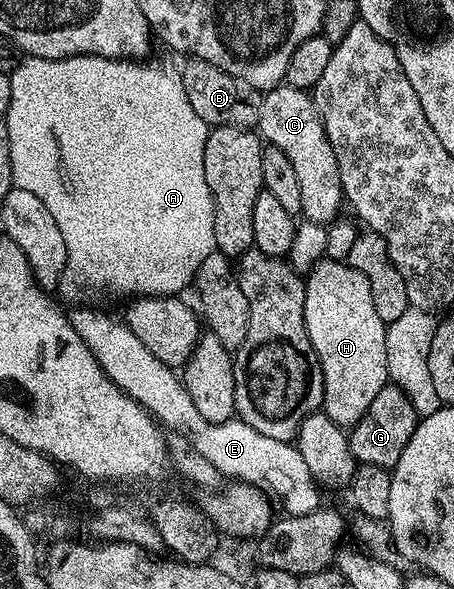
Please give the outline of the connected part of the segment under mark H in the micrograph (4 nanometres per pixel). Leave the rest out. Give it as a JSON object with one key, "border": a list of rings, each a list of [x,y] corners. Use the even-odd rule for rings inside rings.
{"border":[[[324,258],[321,262],[317,262],[317,266],[313,266],[311,272],[306,273],[303,321],[305,322],[307,337],[313,346],[313,350],[317,354],[319,365],[321,366],[321,374],[323,375],[323,402],[321,411],[329,418],[333,418],[333,422],[337,422],[344,430],[347,430],[360,420],[365,414],[365,410],[369,410],[373,398],[377,398],[377,394],[381,394],[381,390],[389,383],[389,377],[387,375],[387,355],[385,354],[385,334],[387,333],[387,325],[381,322],[381,317],[377,315],[377,310],[373,306],[373,290],[369,290],[369,278],[365,278],[365,274],[361,274],[361,270],[349,266],[342,259],[331,259],[332,258]]]}

